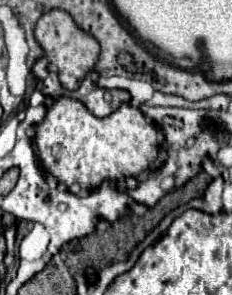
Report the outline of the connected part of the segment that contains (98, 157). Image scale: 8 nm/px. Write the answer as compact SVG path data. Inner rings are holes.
M58 97L46 111L44 121L38 125L34 143L38 145L40 161L48 173L64 185L80 183L90 189L106 179L118 181L122 177L138 175L158 157L156 127L130 103L122 103L114 113L100 119L94 117L78 99Z

